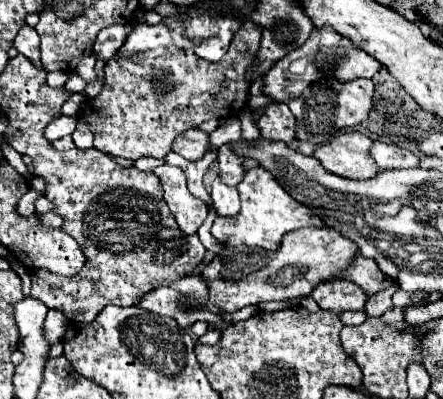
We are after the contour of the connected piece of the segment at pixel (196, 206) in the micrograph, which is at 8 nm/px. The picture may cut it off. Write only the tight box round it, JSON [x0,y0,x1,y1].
[153,164,209,235]

